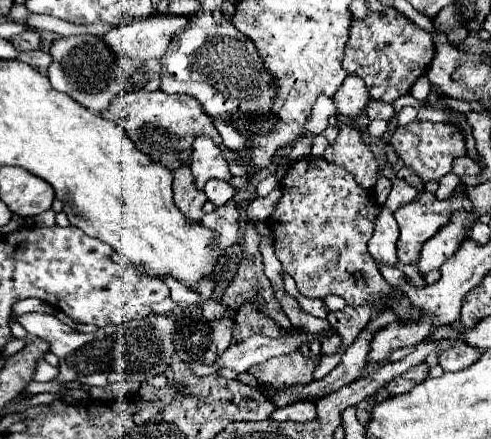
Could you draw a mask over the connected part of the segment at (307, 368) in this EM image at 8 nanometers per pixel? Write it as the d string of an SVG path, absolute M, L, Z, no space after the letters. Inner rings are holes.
M297 350L263 364L255 364L247 372L251 372L259 382L271 388L289 388L295 384L309 384L313 380L313 370L319 364L319 358L321 356L311 360Z

